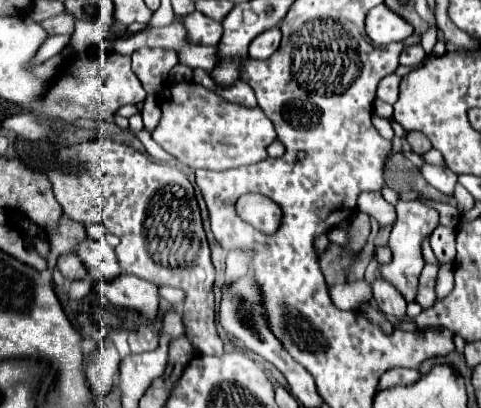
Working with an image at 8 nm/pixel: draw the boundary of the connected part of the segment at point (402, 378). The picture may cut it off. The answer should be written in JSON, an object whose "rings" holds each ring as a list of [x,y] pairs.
{"rings":[[[395,367],[395,369],[389,369],[381,377],[379,389],[389,389],[389,387],[397,387],[397,385],[411,385],[411,383],[417,383],[419,377],[421,377],[421,371],[417,371],[417,369]]]}

